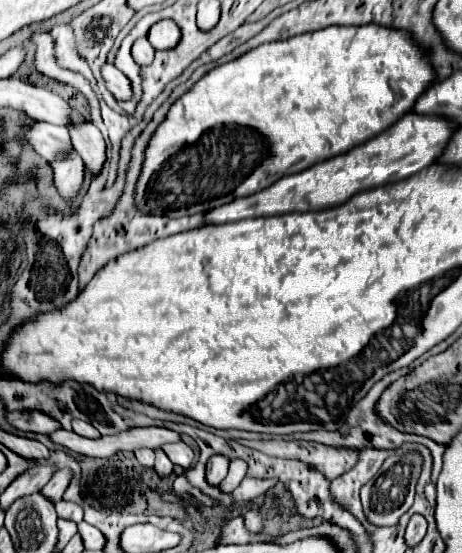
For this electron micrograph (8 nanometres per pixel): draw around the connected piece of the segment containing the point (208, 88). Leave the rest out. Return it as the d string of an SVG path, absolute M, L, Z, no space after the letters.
M331 26L327 30L317 30L315 34L299 34L289 40L257 46L245 52L243 56L213 68L199 82L195 82L191 90L187 90L179 100L173 102L165 120L157 126L157 130L153 132L145 148L145 160L143 160L141 174L135 186L135 196L133 196L135 206L143 214L163 214L167 218L181 218L181 216L191 216L199 212L209 212L241 196L251 196L271 186L283 176L303 172L317 162L345 154L347 150L367 142L375 134L381 134L383 130L387 130L387 126L397 122L403 114L407 114L413 108L415 100L433 84L433 80L435 80L435 72L433 72L433 66L429 64L427 54L411 38L403 38L403 34L395 34L395 30L383 30L381 26Z

